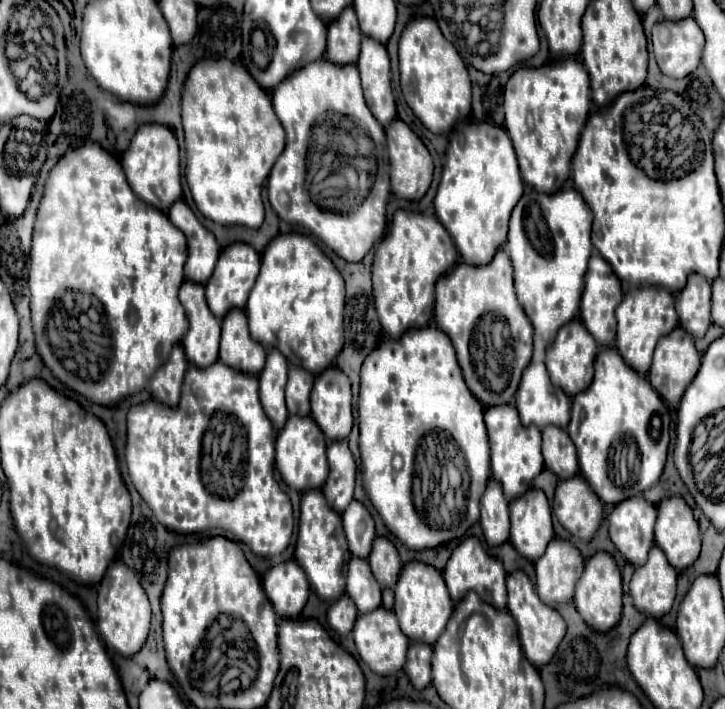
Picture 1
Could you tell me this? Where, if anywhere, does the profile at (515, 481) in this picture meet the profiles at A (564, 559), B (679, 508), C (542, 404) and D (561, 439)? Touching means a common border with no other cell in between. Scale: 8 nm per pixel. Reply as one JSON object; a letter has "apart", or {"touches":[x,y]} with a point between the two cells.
{"A":"apart","B":"apart","C":{"touches":[521,421]},"D":{"touches":[540,449]}}

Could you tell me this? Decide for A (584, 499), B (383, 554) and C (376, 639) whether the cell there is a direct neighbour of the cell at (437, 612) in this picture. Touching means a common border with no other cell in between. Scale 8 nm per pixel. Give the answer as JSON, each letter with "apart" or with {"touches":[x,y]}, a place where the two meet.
{"A":"apart","B":{"touches":[398,576]},"C":{"touches":[399,626]}}

